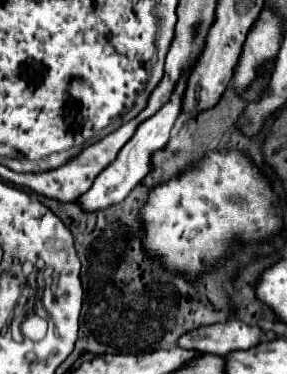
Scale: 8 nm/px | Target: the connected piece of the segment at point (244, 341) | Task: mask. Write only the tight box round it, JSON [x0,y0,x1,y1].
[177,320,261,356]

